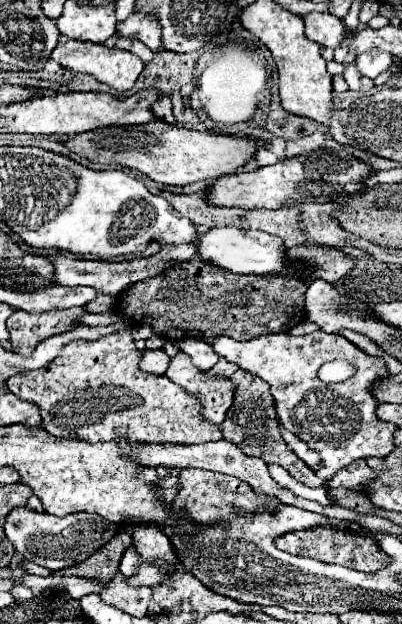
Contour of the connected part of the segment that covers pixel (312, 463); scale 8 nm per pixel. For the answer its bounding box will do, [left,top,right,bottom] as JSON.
[280,424,320,468]

